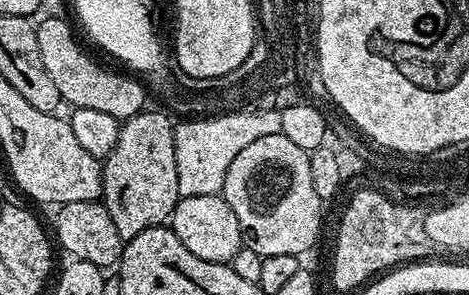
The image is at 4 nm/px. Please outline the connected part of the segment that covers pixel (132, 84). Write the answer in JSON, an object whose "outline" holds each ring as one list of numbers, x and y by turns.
{"outline":[[45,17,36,22,36,27,39,55,43,55,43,67,47,67,47,75,51,75,55,87,59,87,62,102,69,104,70,101,70,106,79,109,91,107,91,111,104,111,106,115,118,119,134,117,146,108,146,86,136,76,124,77,121,73,112,73,111,70,96,65,81,50,80,43,73,38,72,27,63,18]]}

